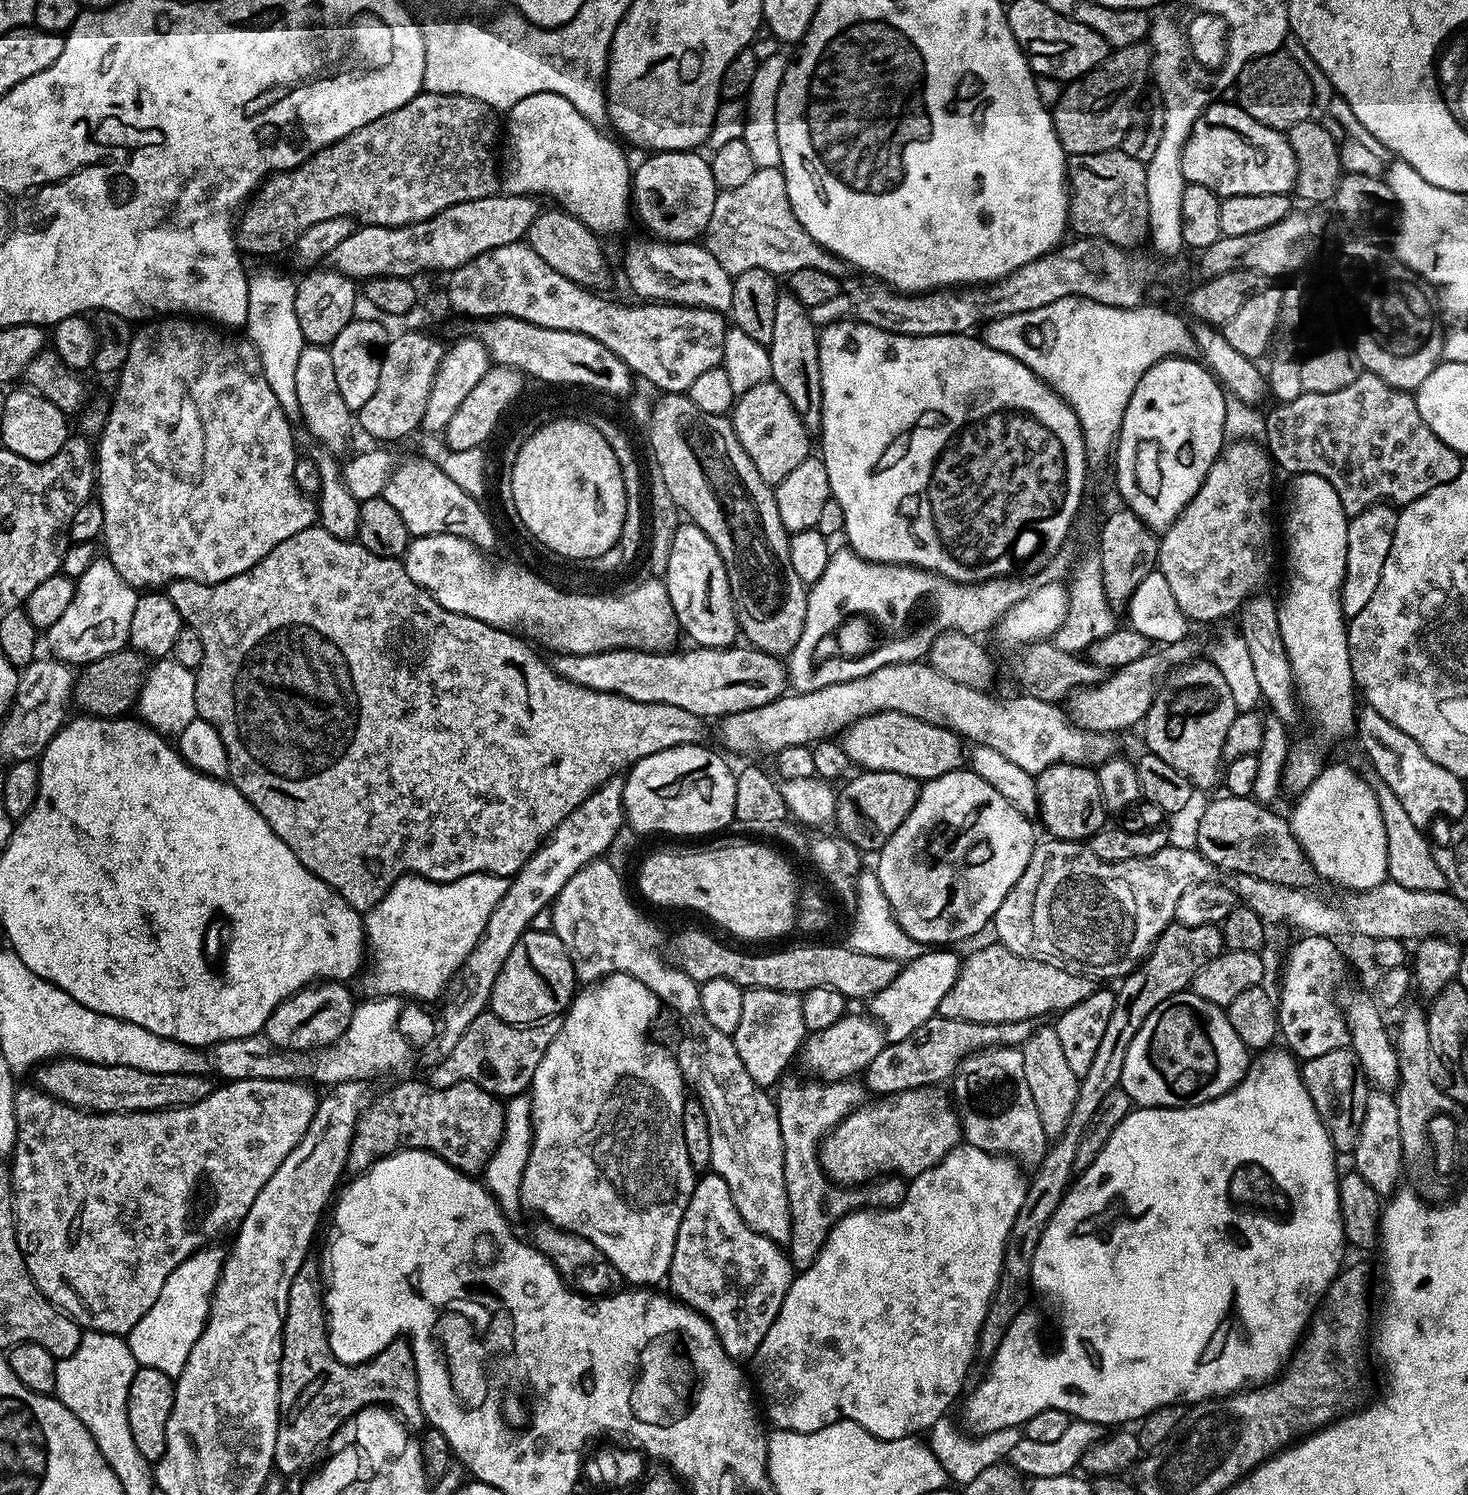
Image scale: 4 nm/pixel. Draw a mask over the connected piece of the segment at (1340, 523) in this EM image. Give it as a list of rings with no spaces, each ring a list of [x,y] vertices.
[[[1309,472],[1299,473],[1292,484],[1292,493],[1288,496],[1288,509],[1284,512],[1284,572],[1288,577],[1284,580],[1284,593],[1278,596],[1276,613],[1278,614],[1278,630],[1282,630],[1282,646],[1286,646],[1286,656],[1290,658],[1290,668],[1292,670],[1293,683],[1296,685],[1297,695],[1301,703],[1310,708],[1311,714],[1317,719],[1316,724],[1324,732],[1329,732],[1332,736],[1340,736],[1343,732],[1351,733],[1356,727],[1356,717],[1358,715],[1358,685],[1352,676],[1352,667],[1350,666],[1350,650],[1348,649],[1348,626],[1344,614],[1344,607],[1340,601],[1340,591],[1342,582],[1346,574],[1346,530],[1350,517],[1342,510],[1342,502],[1338,502],[1338,494],[1326,478],[1318,474]]]

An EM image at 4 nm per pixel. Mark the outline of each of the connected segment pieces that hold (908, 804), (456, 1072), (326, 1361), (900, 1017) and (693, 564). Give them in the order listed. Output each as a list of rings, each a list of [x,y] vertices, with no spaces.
[[[867,770],[857,771],[857,776],[845,786],[840,788],[836,797],[835,825],[840,826],[839,835],[850,841],[861,853],[879,853],[880,849],[886,846],[886,842],[906,822],[910,810],[914,810],[914,802],[918,802],[921,781],[909,780],[906,774],[894,774],[893,772],[870,772]]]
[[[485,1010],[468,1023],[463,1034],[455,1037],[453,1044],[456,1045],[433,1066],[432,1073],[426,1076],[427,1083],[434,1088],[445,1088],[458,1082],[474,1082],[497,1098],[527,1093],[534,1070],[538,1070],[542,1054],[546,1054],[559,1029],[560,1020],[556,1018],[541,1020],[539,1024],[508,1024]]]
[[[309,1258],[294,1274],[288,1295],[288,1313],[284,1319],[284,1345],[280,1363],[280,1421],[274,1446],[274,1468],[281,1477],[292,1476],[344,1423],[351,1421],[363,1408],[383,1406],[397,1413],[412,1430],[425,1427],[424,1411],[418,1394],[418,1374],[414,1366],[412,1345],[407,1339],[397,1338],[374,1358],[364,1364],[343,1364],[330,1350],[328,1325],[322,1295],[322,1272],[316,1269],[315,1259]]]
[[[944,946],[921,951],[920,955],[901,967],[898,978],[894,978],[890,986],[870,997],[866,1004],[867,1011],[883,1028],[885,1041],[901,1040],[906,1038],[906,1034],[914,1034],[922,1022],[939,1013],[942,998],[946,998],[950,986],[954,986],[961,963],[961,957]]]
[[[682,522],[678,526],[670,551],[669,566],[662,579],[676,615],[679,631],[683,635],[685,632],[692,639],[693,645],[702,648],[731,648],[737,643],[740,623],[736,620],[736,607],[732,601],[726,566],[714,546],[714,542],[710,542],[710,538],[706,538],[706,534],[696,524]]]

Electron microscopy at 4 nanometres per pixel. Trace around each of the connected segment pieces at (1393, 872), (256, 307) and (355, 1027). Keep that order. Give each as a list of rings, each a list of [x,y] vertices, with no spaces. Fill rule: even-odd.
[[[1376,778],[1371,781],[1375,796],[1378,798],[1379,810],[1382,811],[1383,825],[1386,828],[1387,840],[1387,872],[1391,883],[1398,884],[1408,890],[1422,890],[1423,892],[1441,892],[1446,887],[1445,875],[1433,856],[1431,843],[1427,842],[1423,832],[1414,825],[1402,802],[1398,801],[1390,786]]]
[[[260,272],[248,282],[248,322],[247,339],[256,347],[258,358],[262,362],[262,374],[274,390],[274,398],[282,406],[289,420],[300,420],[298,406],[298,382],[294,378],[298,367],[298,356],[302,354],[306,343],[302,326],[298,326],[298,314],[294,314],[294,294],[296,280],[293,277],[279,276],[276,272]]]
[[[375,997],[368,998],[362,1004],[357,1003],[353,1007],[350,1022],[347,1024],[346,1030],[335,1040],[334,1043],[325,1048],[317,1050],[290,1051],[287,1048],[274,1047],[268,1040],[268,1037],[256,1033],[242,1039],[228,1039],[222,1043],[211,1045],[206,1052],[209,1067],[222,1076],[225,1081],[234,1080],[253,1080],[254,1078],[262,1078],[263,1080],[295,1080],[297,1082],[303,1080],[311,1080],[314,1078],[320,1084],[328,1084],[324,1086],[335,1086],[337,1084],[345,1084],[348,1081],[356,1083],[366,1082],[368,1078],[394,1072],[406,1067],[412,1056],[413,1049],[410,1043],[400,1034],[397,1028],[398,1016],[402,1005],[399,997]]]

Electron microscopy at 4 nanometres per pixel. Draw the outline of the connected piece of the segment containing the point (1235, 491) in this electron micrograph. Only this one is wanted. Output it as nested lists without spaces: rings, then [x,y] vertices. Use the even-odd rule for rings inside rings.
[[[1229,443],[1210,466],[1198,494],[1194,494],[1173,524],[1163,529],[1158,571],[1166,578],[1178,610],[1189,621],[1220,620],[1231,612],[1233,615],[1267,582],[1272,572],[1272,468],[1273,461],[1259,443]]]

